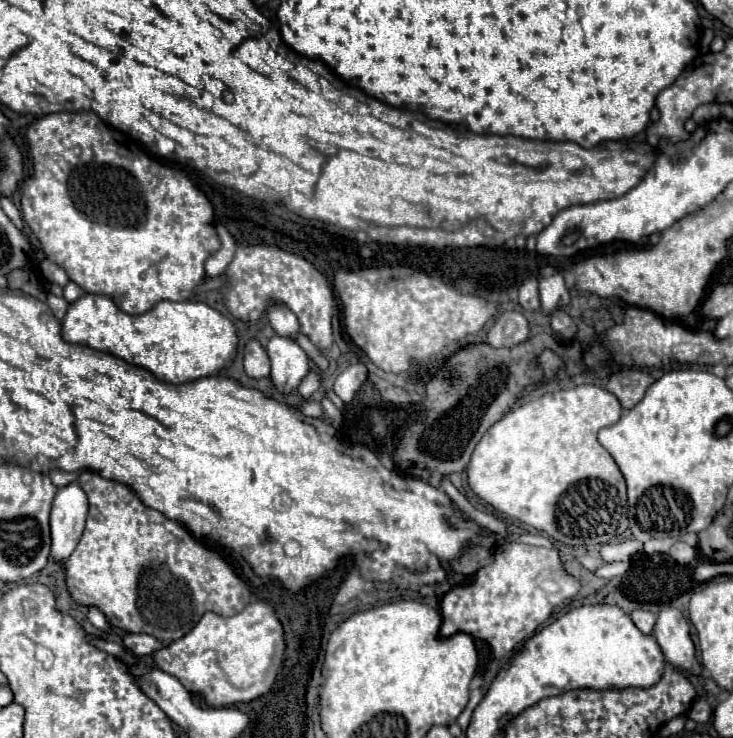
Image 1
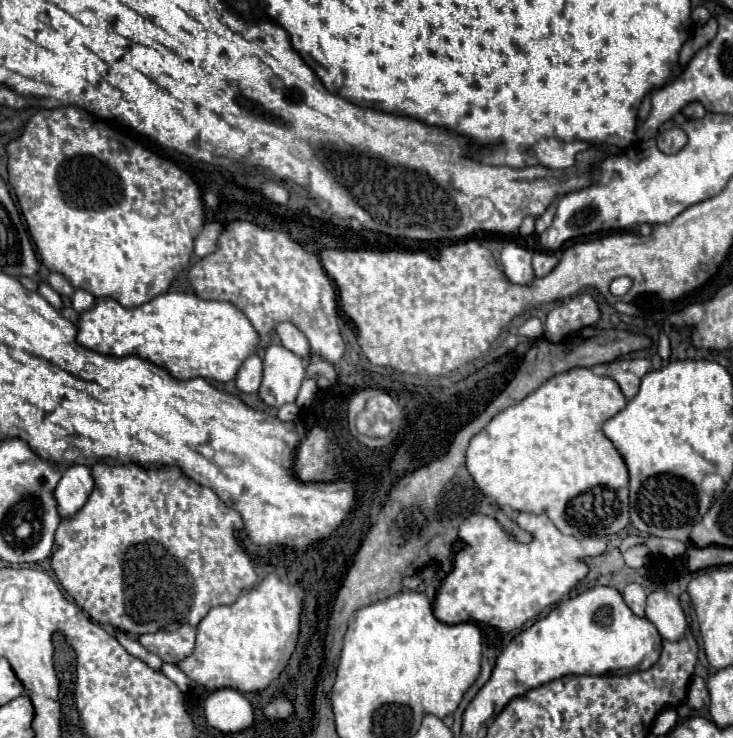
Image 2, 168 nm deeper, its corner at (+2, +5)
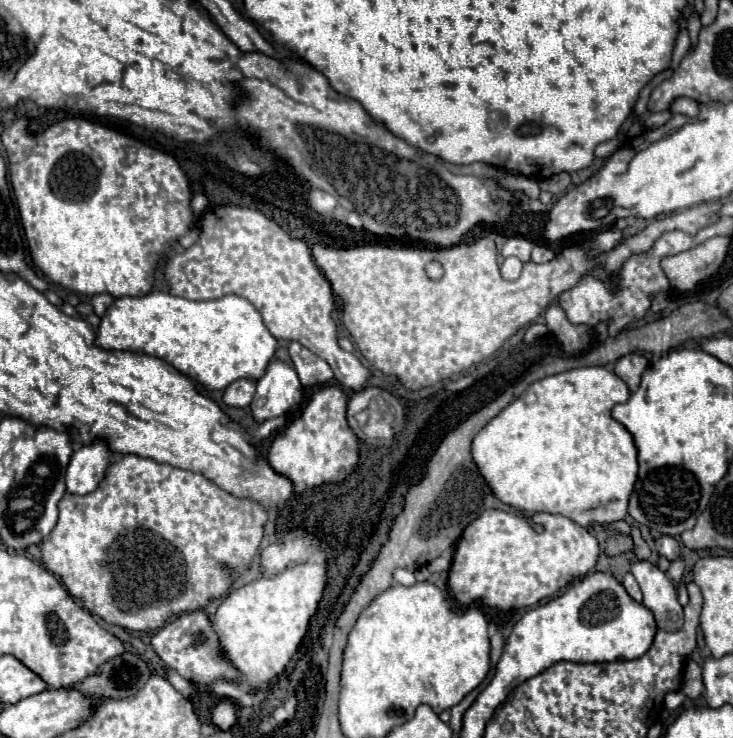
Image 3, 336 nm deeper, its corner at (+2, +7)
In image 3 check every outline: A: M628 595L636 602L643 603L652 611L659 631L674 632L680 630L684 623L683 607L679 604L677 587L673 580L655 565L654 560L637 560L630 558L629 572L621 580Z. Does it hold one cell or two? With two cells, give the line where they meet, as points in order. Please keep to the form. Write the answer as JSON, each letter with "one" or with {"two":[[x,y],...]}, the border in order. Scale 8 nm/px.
{"A":{"two":[[629,571],[639,585],[643,602]]}}

